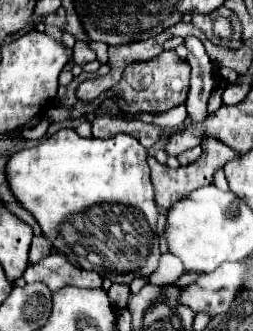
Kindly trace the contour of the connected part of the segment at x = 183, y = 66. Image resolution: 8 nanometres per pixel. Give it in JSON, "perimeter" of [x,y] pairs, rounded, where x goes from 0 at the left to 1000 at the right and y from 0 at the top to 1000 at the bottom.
{"perimeter":[[[644,154],[581,190],[518,190],[494,202],[478,245],[423,287],[478,287],[486,329],[510,341],[652,341],[739,305],[755,196],[708,178],[692,154]]]}

